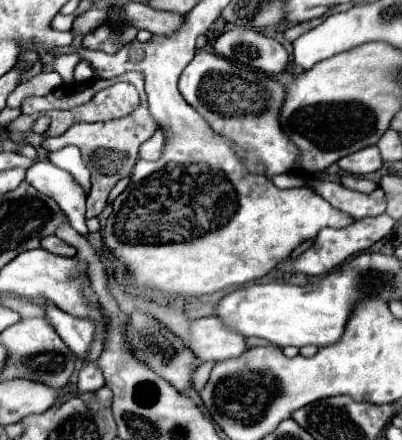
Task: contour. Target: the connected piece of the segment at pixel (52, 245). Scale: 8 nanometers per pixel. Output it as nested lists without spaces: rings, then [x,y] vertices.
[[[47,236],[47,238],[41,242],[41,246],[43,246],[45,250],[53,252],[53,254],[59,254],[59,256],[77,256],[77,248],[65,244],[65,242],[63,242],[61,238],[57,238],[57,236]]]

